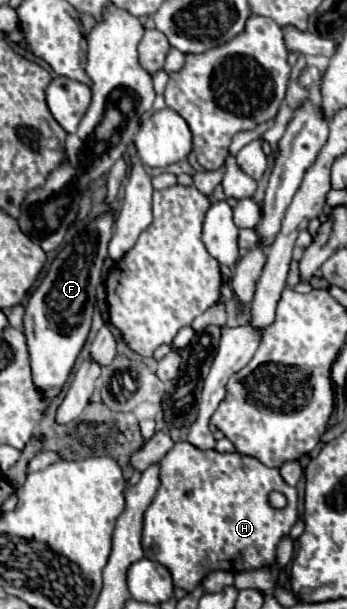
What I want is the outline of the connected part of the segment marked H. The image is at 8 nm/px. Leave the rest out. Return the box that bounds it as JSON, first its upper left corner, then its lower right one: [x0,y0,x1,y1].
[142,442,298,592]

